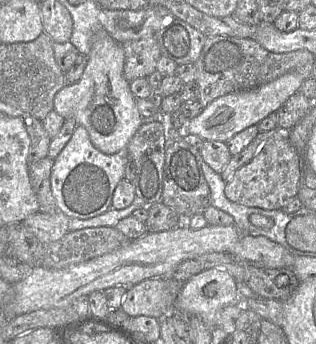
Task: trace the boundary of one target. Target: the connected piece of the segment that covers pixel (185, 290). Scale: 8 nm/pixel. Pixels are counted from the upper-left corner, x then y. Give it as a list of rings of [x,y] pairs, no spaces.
[[[220,268],[205,269],[183,284],[175,300],[179,311],[197,315],[209,328],[215,328],[216,316],[225,307],[240,303],[235,278]]]

